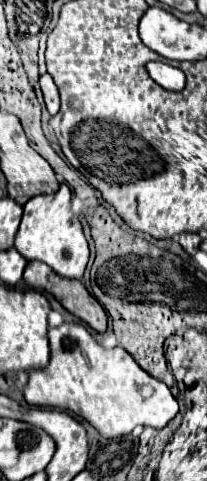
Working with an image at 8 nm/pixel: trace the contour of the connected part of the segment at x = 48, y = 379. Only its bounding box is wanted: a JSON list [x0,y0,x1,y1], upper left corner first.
[23,323,179,439]

